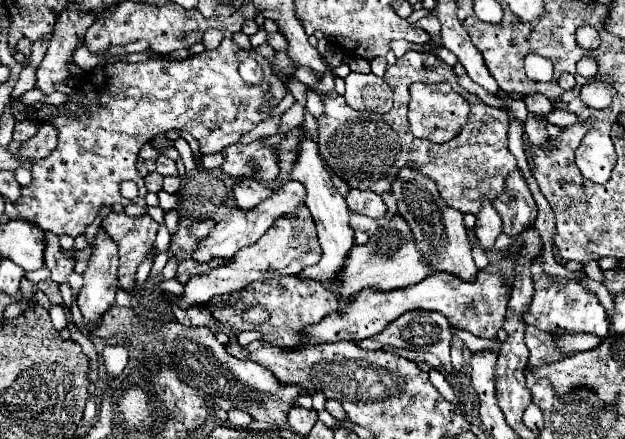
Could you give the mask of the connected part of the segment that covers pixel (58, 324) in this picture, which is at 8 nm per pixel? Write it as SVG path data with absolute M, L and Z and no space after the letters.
M52 306L50 308L50 318L52 318L52 324L56 330L62 330L66 328L68 320L66 320L66 314L64 314L64 308L62 306Z

